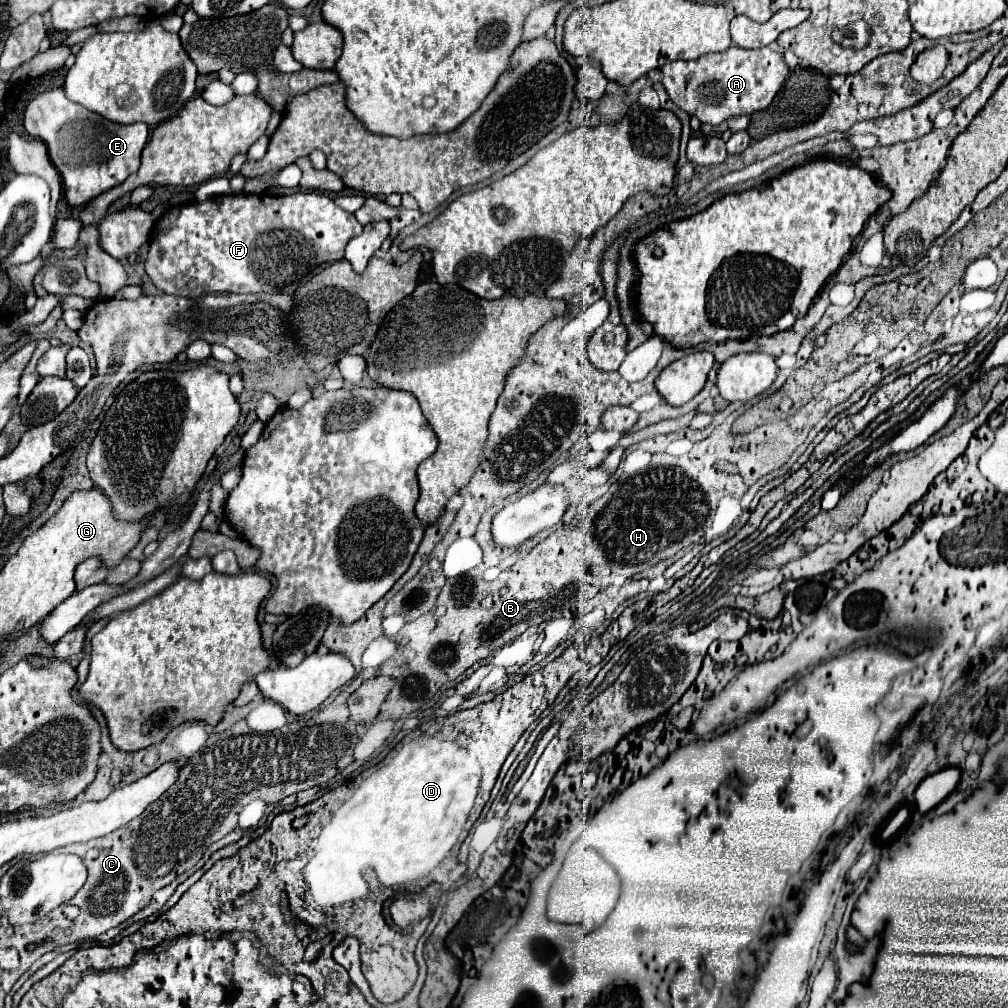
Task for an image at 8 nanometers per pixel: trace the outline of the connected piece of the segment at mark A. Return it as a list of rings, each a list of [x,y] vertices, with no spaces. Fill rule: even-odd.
[[[730,46],[726,52],[710,52],[696,60],[664,64],[662,84],[678,108],[704,124],[716,126],[732,116],[750,116],[764,110],[782,88],[788,72],[782,54],[768,46],[758,50]]]

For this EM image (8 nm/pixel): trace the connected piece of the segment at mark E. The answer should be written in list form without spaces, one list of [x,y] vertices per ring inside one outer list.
[[[62,88],[42,92],[26,106],[24,130],[28,136],[46,142],[52,164],[56,166],[56,170],[62,178],[64,198],[68,200],[70,206],[82,206],[82,204],[94,200],[96,196],[100,196],[102,192],[122,184],[130,174],[134,174],[140,168],[140,154],[148,142],[144,138],[144,122],[136,122],[130,126],[108,122],[104,116],[98,116],[98,114],[74,104],[72,100],[68,100]]]

